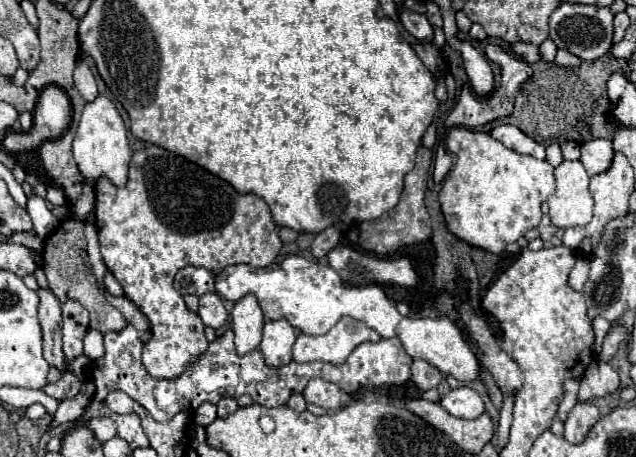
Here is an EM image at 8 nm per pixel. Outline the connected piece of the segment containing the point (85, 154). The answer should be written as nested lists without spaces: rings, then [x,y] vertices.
[[[98,94],[94,102],[88,102],[84,106],[80,126],[74,138],[74,160],[80,168],[80,172],[88,178],[90,184],[96,182],[98,176],[108,176],[116,186],[124,186],[128,178],[128,162],[130,162],[132,150],[128,144],[128,134],[124,120],[112,100],[108,100],[104,94]]]

